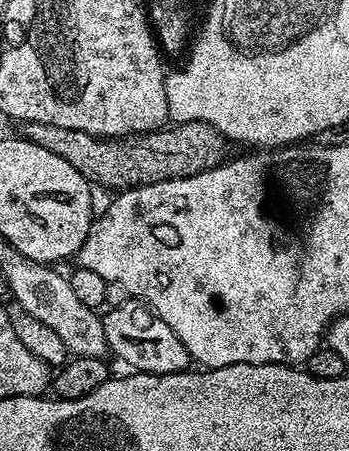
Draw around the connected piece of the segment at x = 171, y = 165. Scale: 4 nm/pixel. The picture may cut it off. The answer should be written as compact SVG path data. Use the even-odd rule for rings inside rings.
M24 121L21 135L26 141L61 155L65 163L77 167L81 175L92 186L122 191L140 185L152 185L171 181L174 177L192 177L215 169L228 160L229 142L222 133L204 121L185 121L176 124L176 129L164 127L146 135L132 135L122 139L94 137L85 131L73 131L69 127L53 127L53 123L33 123Z

